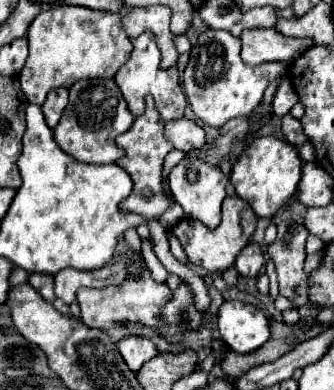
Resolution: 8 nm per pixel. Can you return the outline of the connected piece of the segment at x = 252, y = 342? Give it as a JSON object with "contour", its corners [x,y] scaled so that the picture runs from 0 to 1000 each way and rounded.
{"contour":[[[725,772],[665,777],[653,797],[653,849],[683,895],[707,905],[749,905],[808,864],[790,803]]]}

